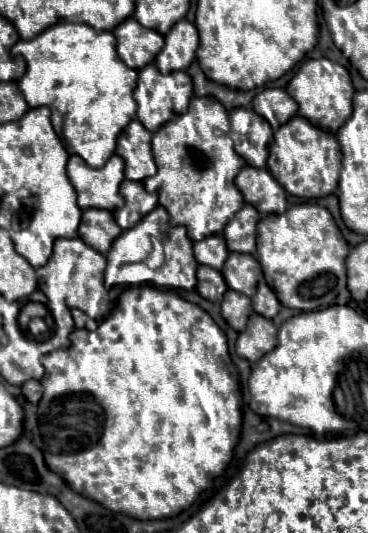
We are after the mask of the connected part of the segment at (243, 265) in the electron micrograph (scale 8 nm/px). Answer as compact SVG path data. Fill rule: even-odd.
M231 252L221 274L223 274L223 278L231 290L243 292L245 296L253 296L257 282L261 278L261 266L249 254Z

